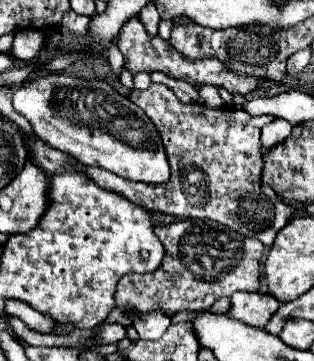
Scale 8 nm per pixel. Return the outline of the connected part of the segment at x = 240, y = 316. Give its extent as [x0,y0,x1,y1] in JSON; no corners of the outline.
[227,292,279,328]

